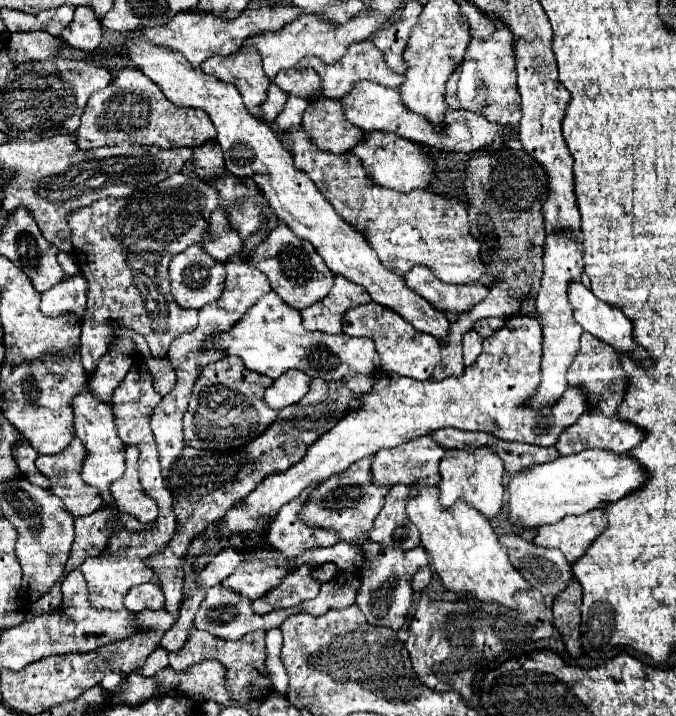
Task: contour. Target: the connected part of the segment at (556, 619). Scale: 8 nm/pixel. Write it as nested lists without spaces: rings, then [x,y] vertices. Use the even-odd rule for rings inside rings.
[[[573,578],[569,588],[561,592],[553,604],[553,626],[559,630],[571,658],[581,656],[579,624],[581,624],[581,586]]]

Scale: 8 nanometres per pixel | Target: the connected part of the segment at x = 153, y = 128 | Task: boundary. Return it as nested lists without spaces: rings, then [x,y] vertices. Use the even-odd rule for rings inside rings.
[[[123,68],[107,88],[91,94],[77,130],[77,144],[85,150],[119,142],[137,142],[143,146],[155,144],[159,148],[195,148],[211,140],[215,140],[215,126],[207,112],[175,106],[139,68]]]

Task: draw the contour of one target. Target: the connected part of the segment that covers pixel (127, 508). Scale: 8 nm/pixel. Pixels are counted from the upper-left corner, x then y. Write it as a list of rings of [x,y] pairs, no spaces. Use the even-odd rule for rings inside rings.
[[[127,448],[125,450],[127,462],[125,462],[125,474],[111,484],[111,496],[117,504],[117,510],[123,514],[135,516],[139,522],[155,522],[157,516],[157,504],[147,496],[139,484],[139,448]]]

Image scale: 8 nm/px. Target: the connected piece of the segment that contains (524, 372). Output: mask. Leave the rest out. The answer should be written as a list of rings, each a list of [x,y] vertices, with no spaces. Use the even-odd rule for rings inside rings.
[[[513,316],[491,338],[485,338],[481,356],[477,358],[473,366],[465,370],[461,378],[445,378],[441,382],[431,382],[431,380],[417,382],[399,374],[383,374],[377,380],[373,392],[365,396],[365,408],[351,412],[343,420],[339,420],[339,424],[333,430],[329,430],[325,436],[321,436],[307,450],[305,458],[297,462],[295,466],[291,466],[287,472],[277,472],[277,474],[267,476],[249,496],[243,498],[243,506],[231,508],[219,522],[227,526],[231,532],[253,532],[265,524],[265,520],[261,520],[263,516],[269,516],[269,518],[275,516],[275,512],[279,512],[283,504],[297,498],[311,482],[323,482],[331,478],[333,474],[339,474],[345,468],[349,468],[353,462],[365,456],[373,456],[375,452],[379,452],[379,448],[395,448],[395,446],[405,444],[407,440],[427,436],[439,428],[451,426],[459,430],[479,430],[479,432],[495,434],[501,440],[525,442],[525,444],[535,444],[535,446],[555,446],[555,442],[559,440],[559,434],[571,424],[575,424],[583,412],[587,412],[589,394],[583,386],[569,384],[567,392],[563,392],[563,396],[555,404],[545,406],[543,410],[531,408],[529,406],[531,396],[535,396],[539,388],[539,380],[541,380],[541,356],[543,356],[543,332],[539,328],[539,322],[529,316]]]

